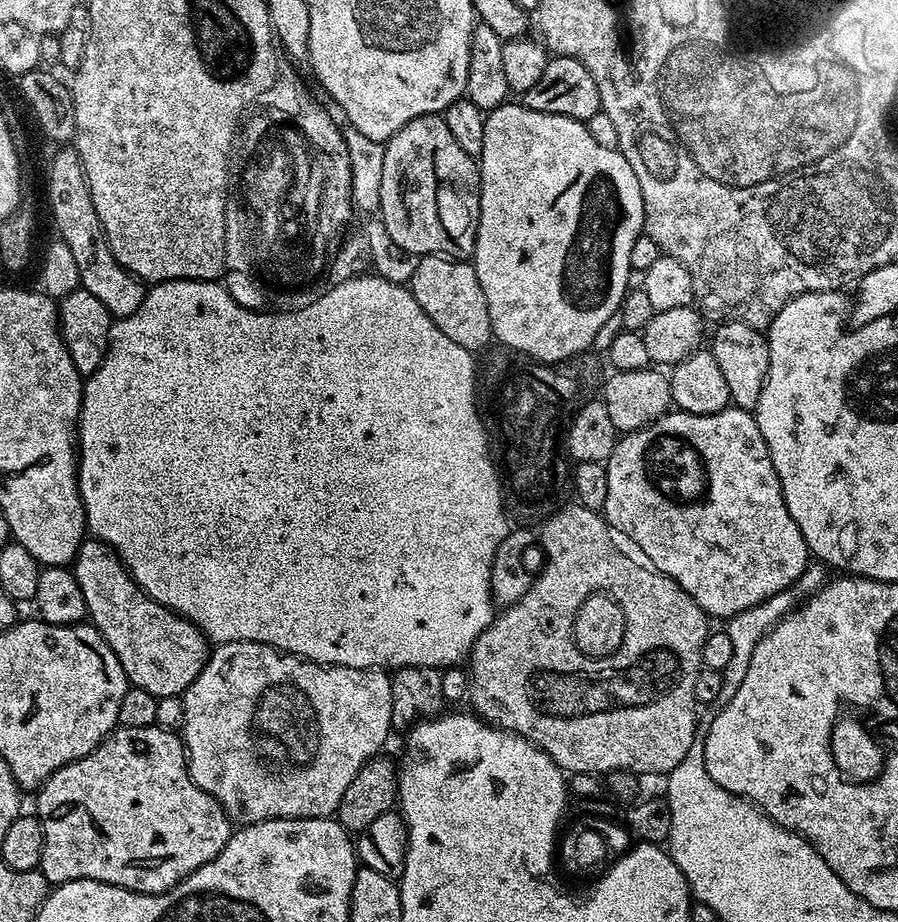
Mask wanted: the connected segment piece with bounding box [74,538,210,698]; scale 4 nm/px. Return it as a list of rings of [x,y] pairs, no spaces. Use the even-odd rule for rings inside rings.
[[[85,539],[76,555],[74,571],[78,586],[82,586],[82,594],[86,598],[87,619],[103,636],[104,641],[110,646],[110,650],[114,650],[118,662],[122,662],[122,670],[128,676],[129,685],[146,690],[158,698],[161,696],[183,697],[190,682],[194,682],[194,678],[198,678],[202,666],[208,660],[210,651],[208,637],[184,616],[179,616],[177,612],[171,612],[166,605],[159,604],[157,600],[146,595],[132,580],[123,560],[116,555],[116,551],[103,540]]]

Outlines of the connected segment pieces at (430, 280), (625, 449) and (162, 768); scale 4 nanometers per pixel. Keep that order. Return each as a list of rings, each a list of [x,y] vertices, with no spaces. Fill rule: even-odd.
[[[443,254],[421,256],[415,263],[410,291],[430,322],[434,322],[434,326],[438,326],[438,330],[442,330],[450,342],[456,342],[473,354],[487,349],[492,337],[492,323],[486,306],[486,294],[482,294],[482,286],[478,282],[475,263]]]
[[[729,406],[718,414],[690,414],[679,410],[669,410],[659,416],[653,424],[640,428],[637,432],[621,435],[616,441],[614,450],[606,461],[608,477],[606,478],[606,506],[603,517],[610,526],[622,530],[626,538],[634,538],[646,554],[649,562],[663,576],[669,576],[683,592],[694,600],[709,617],[723,616],[729,618],[745,611],[747,608],[758,606],[763,600],[770,599],[779,592],[789,591],[799,581],[799,578],[810,565],[810,553],[802,538],[802,530],[790,518],[790,510],[786,510],[786,502],[782,498],[780,479],[774,470],[774,462],[770,462],[770,450],[762,438],[756,425],[756,417],[751,411]]]
[[[158,727],[151,728],[122,728],[105,736],[104,741],[93,752],[86,754],[81,760],[70,762],[62,766],[46,783],[41,784],[36,796],[35,815],[40,821],[44,831],[44,845],[39,871],[48,879],[49,885],[65,884],[71,880],[97,880],[125,888],[131,892],[169,892],[170,889],[185,880],[194,870],[198,870],[206,862],[210,862],[226,846],[226,842],[234,831],[233,821],[224,813],[222,805],[216,801],[206,790],[202,790],[190,778],[188,773],[188,757],[184,750],[184,741],[175,732],[167,732]]]

